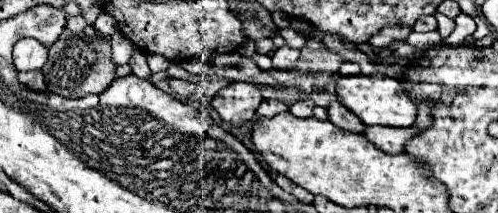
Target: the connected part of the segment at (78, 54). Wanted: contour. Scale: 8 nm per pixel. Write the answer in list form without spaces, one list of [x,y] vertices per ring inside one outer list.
[[[65,35],[61,39],[57,39],[51,47],[49,47],[49,59],[43,65],[43,75],[45,75],[45,83],[47,83],[47,91],[61,95],[61,97],[85,97],[91,93],[103,93],[111,81],[115,79],[115,65],[111,61],[111,43],[105,37],[103,41],[99,39],[91,39],[87,35],[81,35],[79,39],[67,39]]]

